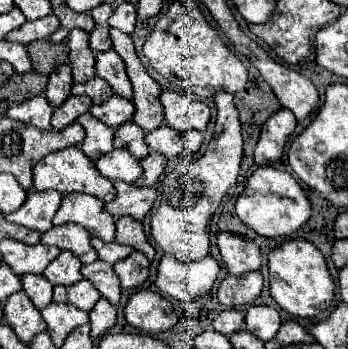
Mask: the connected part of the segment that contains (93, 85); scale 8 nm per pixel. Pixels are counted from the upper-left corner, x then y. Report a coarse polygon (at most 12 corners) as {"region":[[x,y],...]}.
{"region":[[94,77],[74,83],[72,95],[88,95],[100,105],[114,95],[104,79]]}

